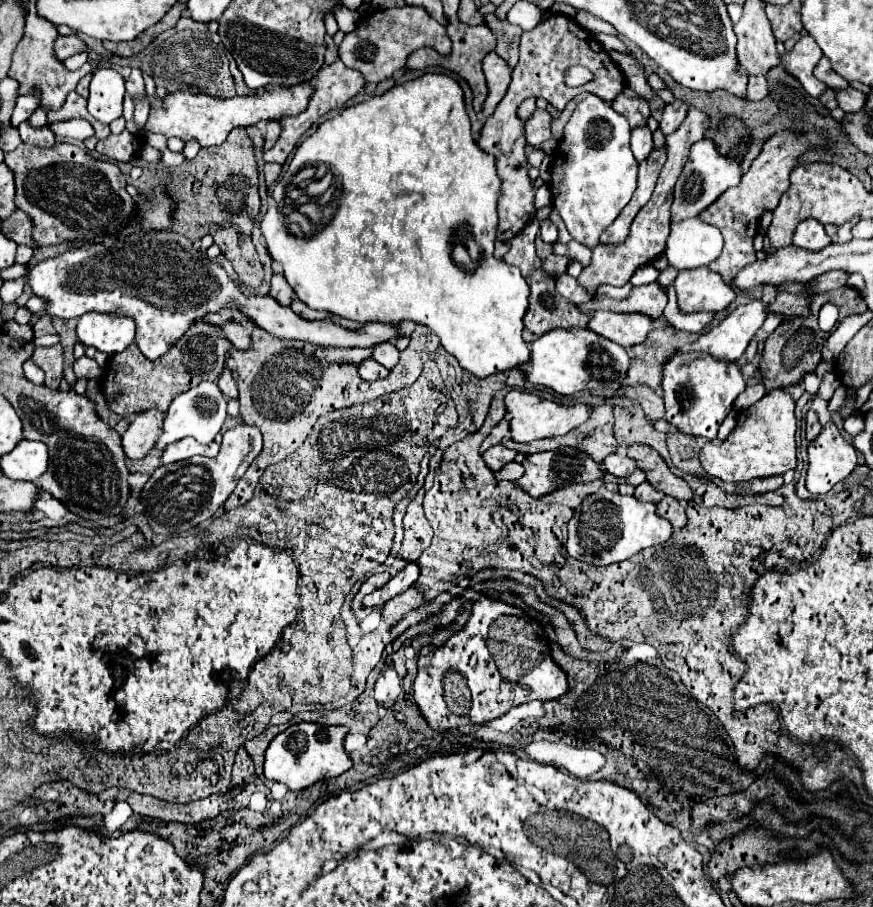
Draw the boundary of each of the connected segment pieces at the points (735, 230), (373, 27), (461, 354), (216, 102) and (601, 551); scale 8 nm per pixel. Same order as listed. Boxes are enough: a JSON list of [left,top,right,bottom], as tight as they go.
[[699,131,821,283],[339,5,451,83],[261,73,529,377],[145,85,313,147],[567,487,673,565]]

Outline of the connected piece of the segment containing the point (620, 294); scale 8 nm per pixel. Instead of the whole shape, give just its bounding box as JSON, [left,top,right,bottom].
[595,282,633,299]

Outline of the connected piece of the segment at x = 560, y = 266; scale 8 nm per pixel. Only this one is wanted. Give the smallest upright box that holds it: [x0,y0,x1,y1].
[543,253,569,279]

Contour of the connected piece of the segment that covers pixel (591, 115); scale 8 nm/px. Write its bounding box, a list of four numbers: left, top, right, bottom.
[549,97,637,247]

